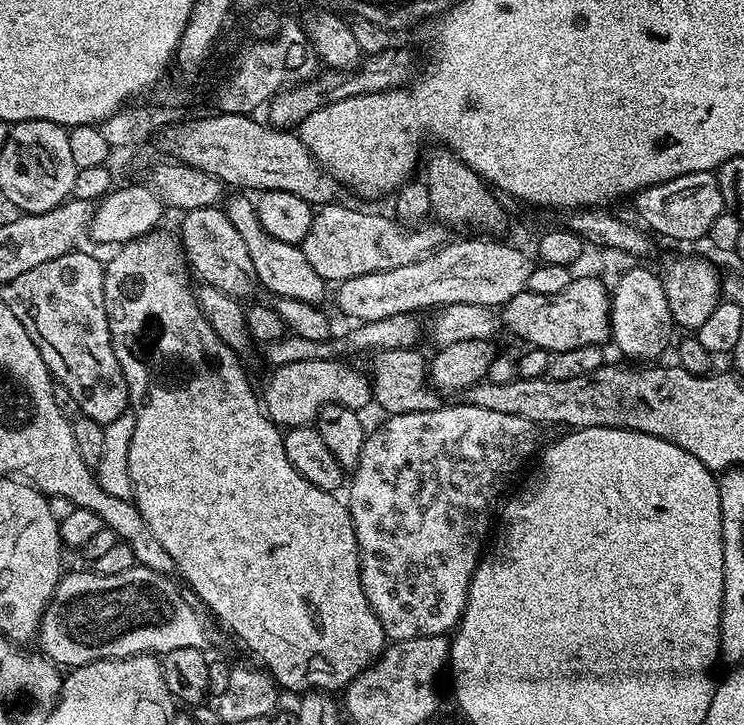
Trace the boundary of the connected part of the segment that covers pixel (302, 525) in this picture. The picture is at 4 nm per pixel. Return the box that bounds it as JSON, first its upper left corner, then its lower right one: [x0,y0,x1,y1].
[104,230,386,694]

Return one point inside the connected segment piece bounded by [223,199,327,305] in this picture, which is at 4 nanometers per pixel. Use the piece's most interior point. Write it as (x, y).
(280, 267)

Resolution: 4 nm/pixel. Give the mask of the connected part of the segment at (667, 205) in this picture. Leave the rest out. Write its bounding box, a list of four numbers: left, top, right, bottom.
[635,172,726,240]

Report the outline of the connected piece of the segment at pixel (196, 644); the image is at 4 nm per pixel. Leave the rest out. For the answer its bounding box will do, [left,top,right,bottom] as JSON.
[39,566,207,669]

